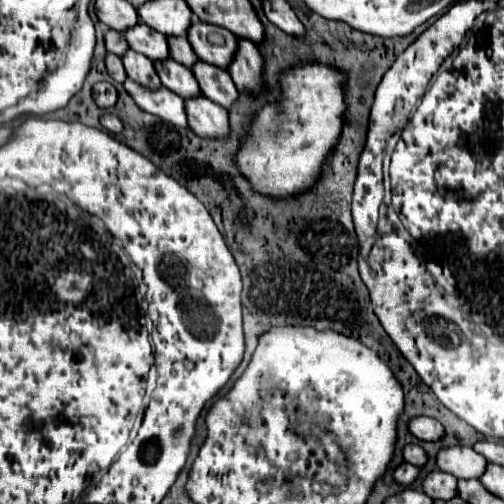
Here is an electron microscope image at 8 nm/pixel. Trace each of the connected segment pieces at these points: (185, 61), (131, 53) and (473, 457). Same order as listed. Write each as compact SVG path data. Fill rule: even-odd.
M185 36L183 38L167 38L167 44L169 44L169 56L173 60L181 62L183 66L191 66L197 60L197 56Z
M127 50L121 56L121 62L123 62L123 66L127 70L127 76L131 80L135 80L135 82L139 82L143 86L149 86L149 88L161 84L159 76L157 76L157 72L153 68L153 62L149 58L145 58L143 54L139 54L135 50Z
M443 446L435 458L435 466L455 478L479 478L485 464L487 460L471 446Z

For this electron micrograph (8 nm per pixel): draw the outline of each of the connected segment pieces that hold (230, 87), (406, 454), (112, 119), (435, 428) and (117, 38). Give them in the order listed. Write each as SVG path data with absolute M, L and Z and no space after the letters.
M199 60L195 66L191 66L191 72L195 72L195 78L199 82L201 94L215 104L229 108L237 100L237 88L231 82L231 76L227 70L219 70L219 66L209 66L207 62Z
M405 444L403 446L403 458L409 462L409 464L415 464L415 466L423 466L425 460L427 460L427 454L421 446L417 444Z
M107 114L107 116L101 116L99 118L99 122L105 126L105 130L107 132L111 132L111 134L119 134L121 130L123 130L123 124L121 124L121 120L117 118L117 116L113 116L113 114Z
M411 418L409 430L419 440L439 440L443 436L443 426L433 418Z
M105 30L103 32L103 40L105 40L105 48L117 56L121 56L129 46L123 38L123 34L117 34L117 30Z

